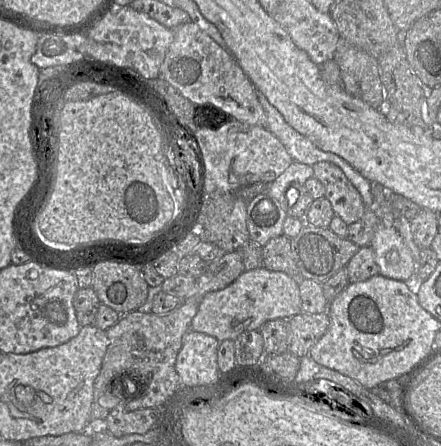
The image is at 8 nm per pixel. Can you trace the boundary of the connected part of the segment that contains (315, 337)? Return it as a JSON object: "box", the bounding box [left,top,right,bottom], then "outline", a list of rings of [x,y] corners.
{"box":[288,313,330,358],"outline":[[[300,313],[288,320],[289,352],[301,358],[326,333],[330,326],[327,313]]]}

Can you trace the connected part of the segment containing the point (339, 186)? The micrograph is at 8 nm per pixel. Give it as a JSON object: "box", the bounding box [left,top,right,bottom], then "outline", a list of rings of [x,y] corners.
{"box":[312,162,366,226],"outline":[[[318,162],[312,168],[314,177],[325,187],[325,198],[331,203],[335,215],[348,226],[360,220],[366,206],[343,171],[331,162]]]}

